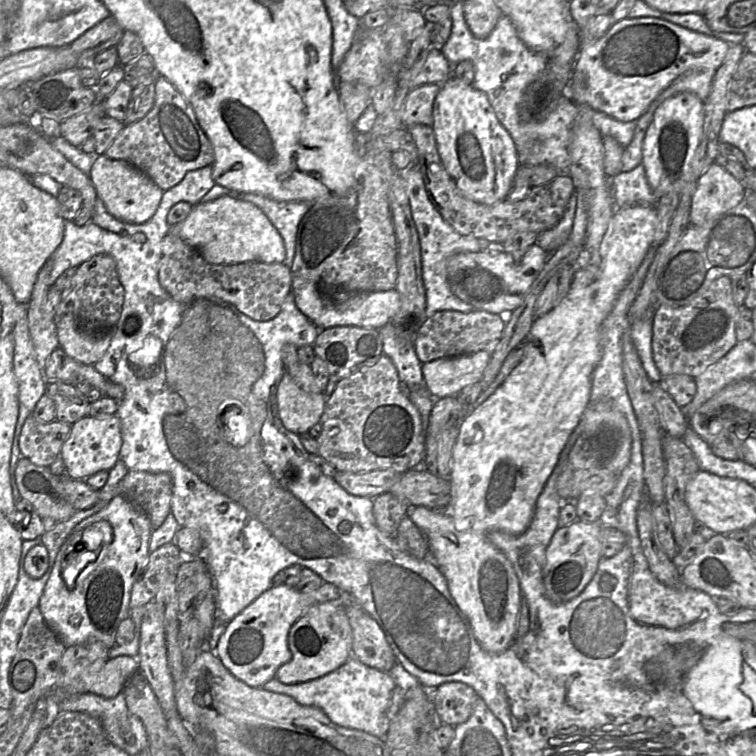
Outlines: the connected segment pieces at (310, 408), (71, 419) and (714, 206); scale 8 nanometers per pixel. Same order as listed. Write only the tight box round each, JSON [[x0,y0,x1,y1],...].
[[276,373,327,435],[46,381,90,424],[689,162,748,226]]

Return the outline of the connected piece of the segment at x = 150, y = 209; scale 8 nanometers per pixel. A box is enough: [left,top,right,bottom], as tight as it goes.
[89,154,164,224]

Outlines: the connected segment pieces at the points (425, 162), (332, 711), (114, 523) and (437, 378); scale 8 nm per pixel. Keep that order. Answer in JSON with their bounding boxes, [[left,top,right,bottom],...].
[[408,124,575,243],[263,656,395,738],[38,495,152,648],[422,351,491,398]]

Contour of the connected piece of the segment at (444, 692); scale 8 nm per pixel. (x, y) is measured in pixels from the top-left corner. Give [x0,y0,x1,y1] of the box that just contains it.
[429,681,480,726]

